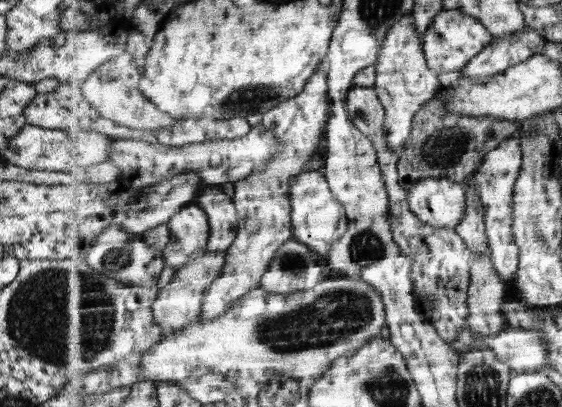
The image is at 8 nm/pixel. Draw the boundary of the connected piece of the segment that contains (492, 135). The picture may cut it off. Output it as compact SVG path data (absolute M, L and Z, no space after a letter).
M442 86L415 116L411 136L400 154L399 181L401 187L407 191L418 180L427 178L447 178L464 184L481 166L487 153L518 134L518 122L515 120L447 114L441 95L443 89L446 88Z

